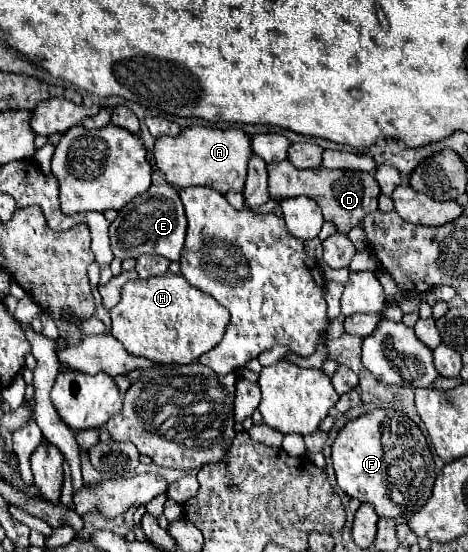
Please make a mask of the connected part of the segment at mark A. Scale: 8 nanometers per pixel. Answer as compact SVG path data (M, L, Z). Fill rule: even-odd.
M191 126L177 136L159 136L153 146L155 168L165 176L167 184L177 188L207 186L221 194L229 190L242 193L247 178L247 162L251 158L251 142L243 130Z

